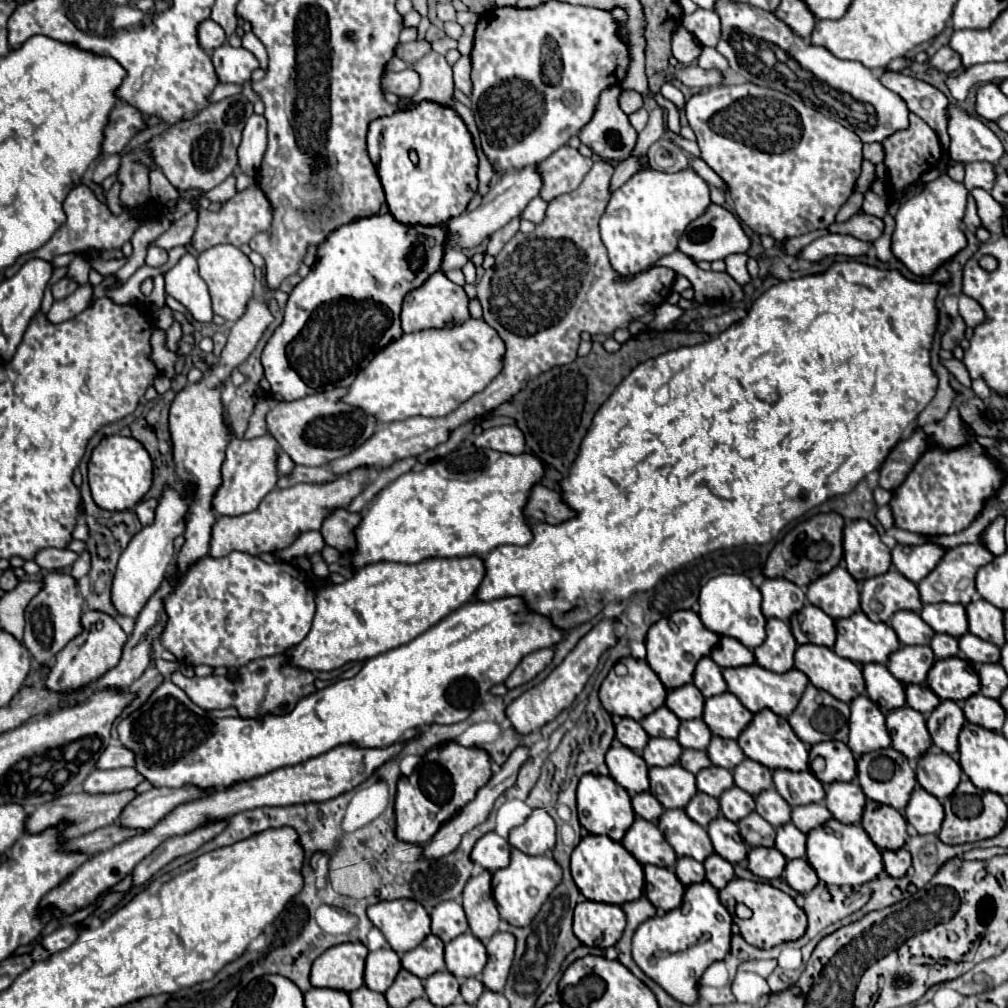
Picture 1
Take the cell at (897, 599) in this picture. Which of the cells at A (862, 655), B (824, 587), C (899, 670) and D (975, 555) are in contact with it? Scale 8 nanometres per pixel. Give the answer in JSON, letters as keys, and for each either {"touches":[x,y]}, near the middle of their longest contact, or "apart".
{"A":{"touches":[872,619]},"B":{"touches":[859,596]},"C":"apart","D":{"touches":[919,595]}}

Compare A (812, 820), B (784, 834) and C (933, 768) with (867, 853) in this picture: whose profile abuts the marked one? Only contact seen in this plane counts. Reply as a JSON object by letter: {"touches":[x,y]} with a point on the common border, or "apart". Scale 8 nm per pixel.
{"A":{"touches":[818,825]},"B":{"touches":[806,847]},"C":"apart"}

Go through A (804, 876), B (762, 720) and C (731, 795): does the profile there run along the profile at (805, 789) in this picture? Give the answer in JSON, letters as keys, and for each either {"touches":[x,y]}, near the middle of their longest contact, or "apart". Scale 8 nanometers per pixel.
{"A":"apart","B":{"touches":[791,769]},"C":"apart"}

